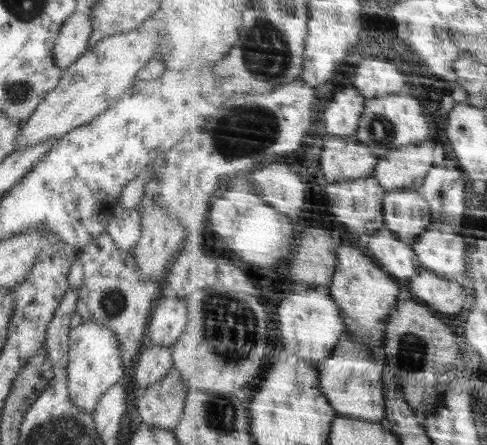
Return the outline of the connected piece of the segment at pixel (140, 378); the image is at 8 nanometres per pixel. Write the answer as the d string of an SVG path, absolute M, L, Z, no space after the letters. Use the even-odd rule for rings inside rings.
M151 346L141 352L137 365L133 366L135 382L141 390L160 381L174 366L172 352L168 347Z

